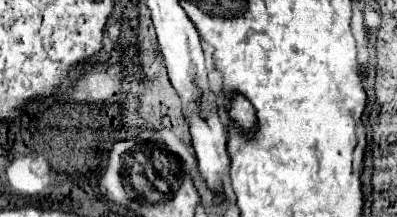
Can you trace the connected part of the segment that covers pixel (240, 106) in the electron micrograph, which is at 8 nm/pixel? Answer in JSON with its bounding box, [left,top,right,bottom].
[230,96,256,128]

